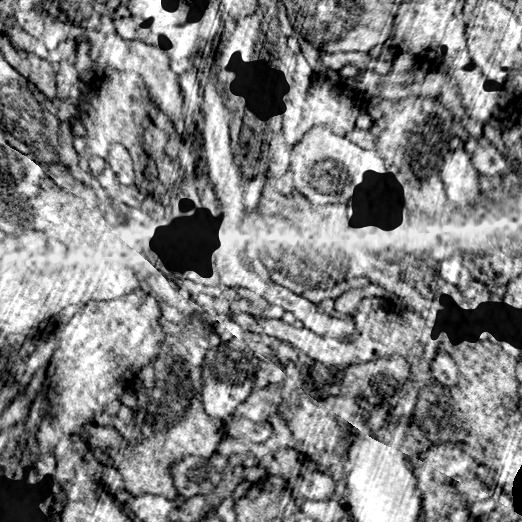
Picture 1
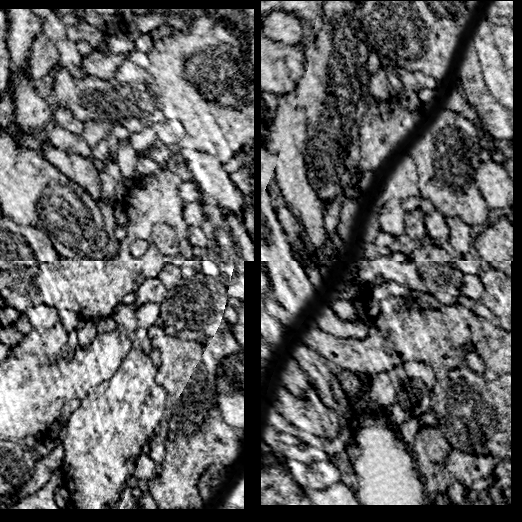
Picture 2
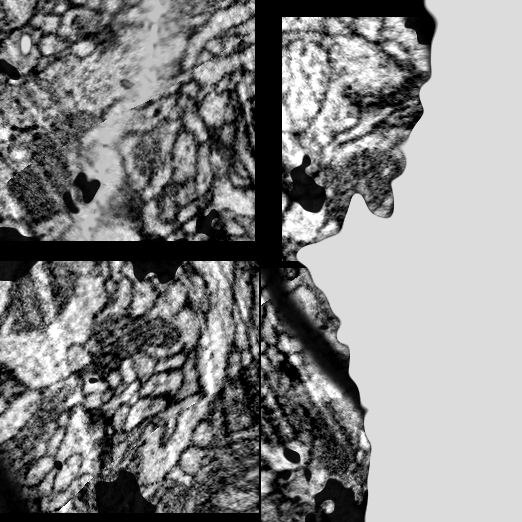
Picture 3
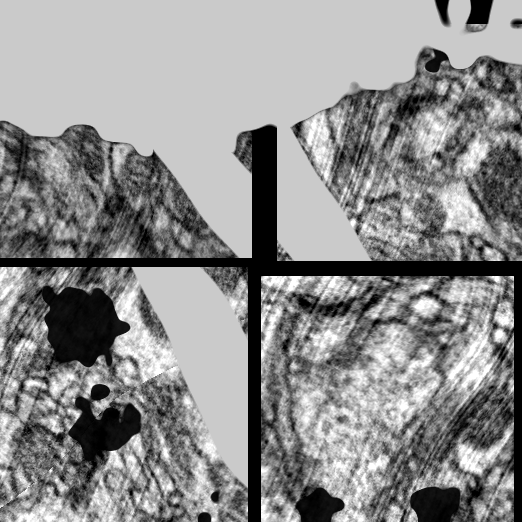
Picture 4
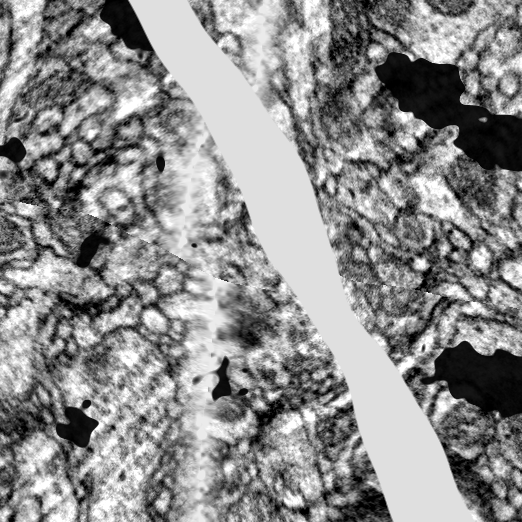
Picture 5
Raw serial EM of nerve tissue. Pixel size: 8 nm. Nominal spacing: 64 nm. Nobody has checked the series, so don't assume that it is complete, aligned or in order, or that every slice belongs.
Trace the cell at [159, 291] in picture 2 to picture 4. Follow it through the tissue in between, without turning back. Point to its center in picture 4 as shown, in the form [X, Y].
[390, 308]

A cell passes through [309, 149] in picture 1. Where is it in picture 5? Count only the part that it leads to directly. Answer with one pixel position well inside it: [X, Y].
[434, 197]

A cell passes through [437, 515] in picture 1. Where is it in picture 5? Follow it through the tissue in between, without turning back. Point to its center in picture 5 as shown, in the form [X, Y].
[500, 467]

